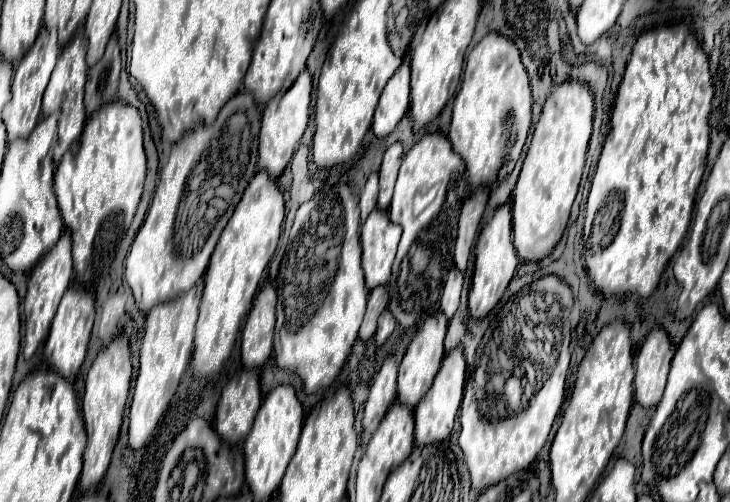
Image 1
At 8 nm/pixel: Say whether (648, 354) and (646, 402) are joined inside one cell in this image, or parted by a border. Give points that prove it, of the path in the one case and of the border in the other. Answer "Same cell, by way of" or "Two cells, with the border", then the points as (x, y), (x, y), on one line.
Same cell, by way of (647, 378)

